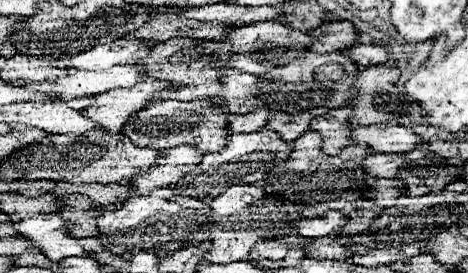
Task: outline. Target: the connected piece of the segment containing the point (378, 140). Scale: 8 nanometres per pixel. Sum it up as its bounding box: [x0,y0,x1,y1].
[350,125,418,153]

